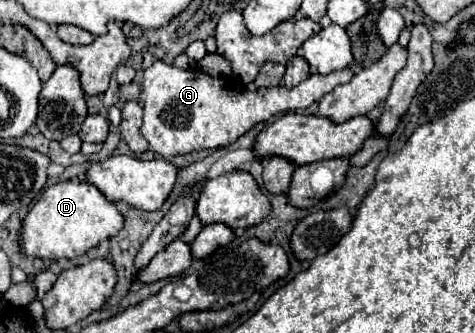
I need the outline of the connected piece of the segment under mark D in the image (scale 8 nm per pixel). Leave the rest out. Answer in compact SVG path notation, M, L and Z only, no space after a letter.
M60 181L50 185L22 223L22 247L30 257L42 259L76 259L96 247L100 241L112 239L124 227L124 217L98 187L78 181Z

